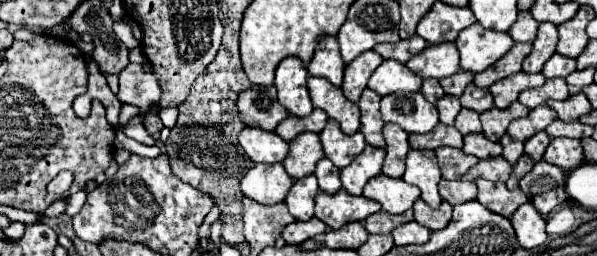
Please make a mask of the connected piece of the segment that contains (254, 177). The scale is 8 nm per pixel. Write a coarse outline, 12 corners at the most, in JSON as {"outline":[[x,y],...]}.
{"outline":[[255,163],[241,191],[261,205],[285,199],[293,179],[281,163]]}

